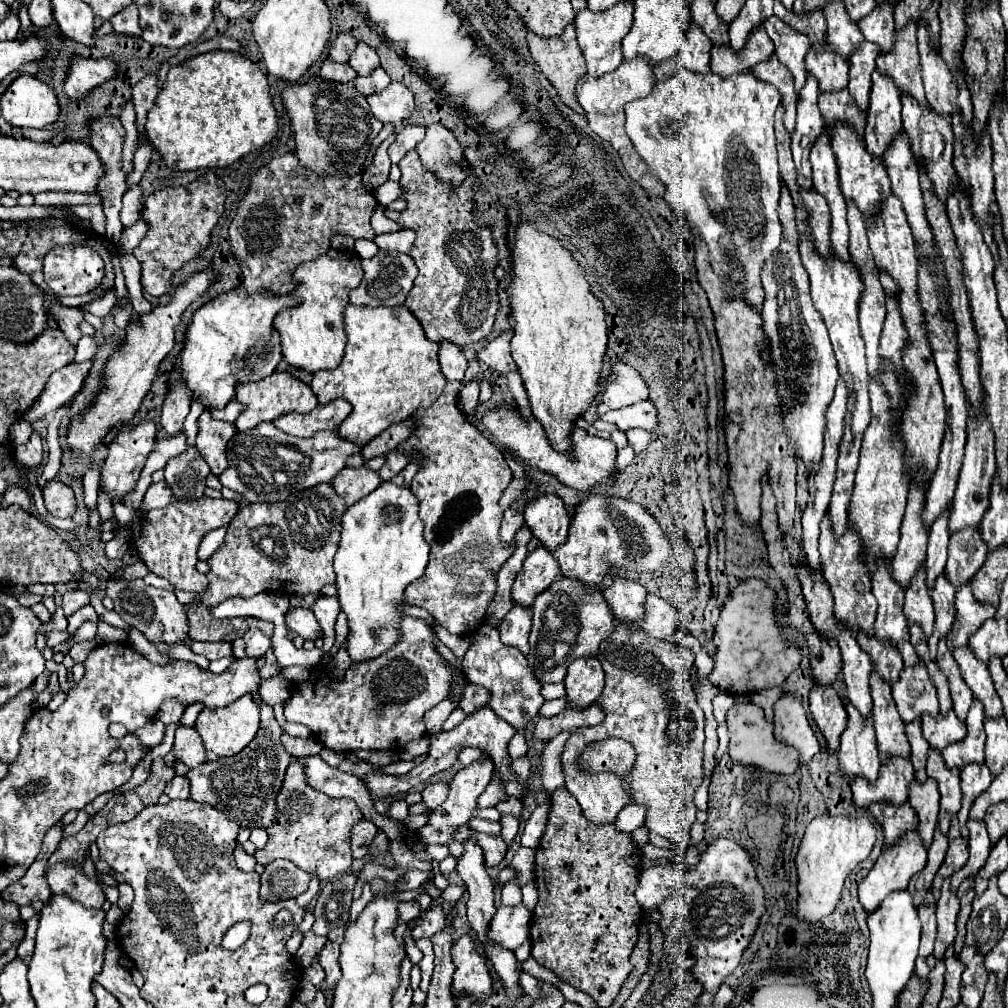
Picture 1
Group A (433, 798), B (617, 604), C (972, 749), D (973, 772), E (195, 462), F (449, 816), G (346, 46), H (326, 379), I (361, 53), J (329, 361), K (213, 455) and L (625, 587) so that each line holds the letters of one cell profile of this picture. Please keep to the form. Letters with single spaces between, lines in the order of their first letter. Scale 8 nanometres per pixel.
A
B L
C
D
E
F
G
H
I
J
K

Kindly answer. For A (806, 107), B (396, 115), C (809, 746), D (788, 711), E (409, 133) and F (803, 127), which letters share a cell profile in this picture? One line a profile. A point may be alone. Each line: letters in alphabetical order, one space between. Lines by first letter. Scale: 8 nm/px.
A F
B
C D
E

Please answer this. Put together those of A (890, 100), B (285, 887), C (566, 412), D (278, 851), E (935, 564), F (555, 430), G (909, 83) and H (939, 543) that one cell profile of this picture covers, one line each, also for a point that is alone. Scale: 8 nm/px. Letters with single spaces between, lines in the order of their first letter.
A
B
C F
D
E H
G

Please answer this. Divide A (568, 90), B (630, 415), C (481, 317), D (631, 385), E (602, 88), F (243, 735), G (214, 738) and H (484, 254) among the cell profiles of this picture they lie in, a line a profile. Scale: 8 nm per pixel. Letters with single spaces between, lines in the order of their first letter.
A
B
C H
D
E
F G

